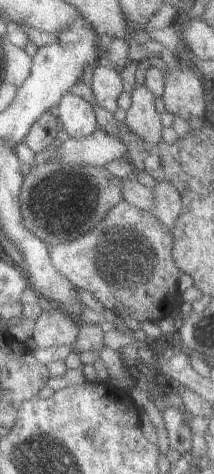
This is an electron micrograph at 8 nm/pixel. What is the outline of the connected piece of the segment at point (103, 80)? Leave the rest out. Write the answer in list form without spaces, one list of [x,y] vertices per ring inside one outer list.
[[[105,63],[96,65],[90,87],[99,107],[112,113],[116,111],[118,99],[123,92],[119,70]]]

